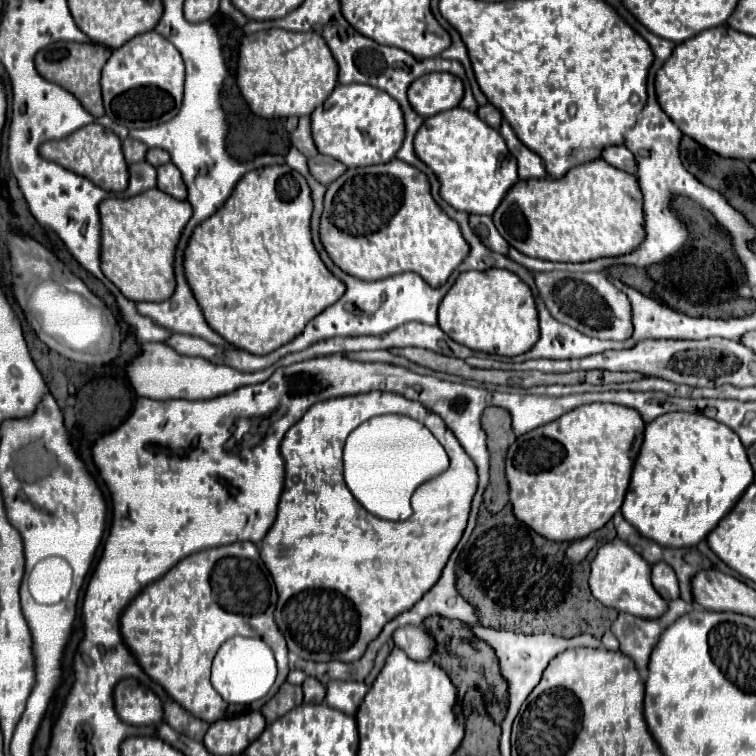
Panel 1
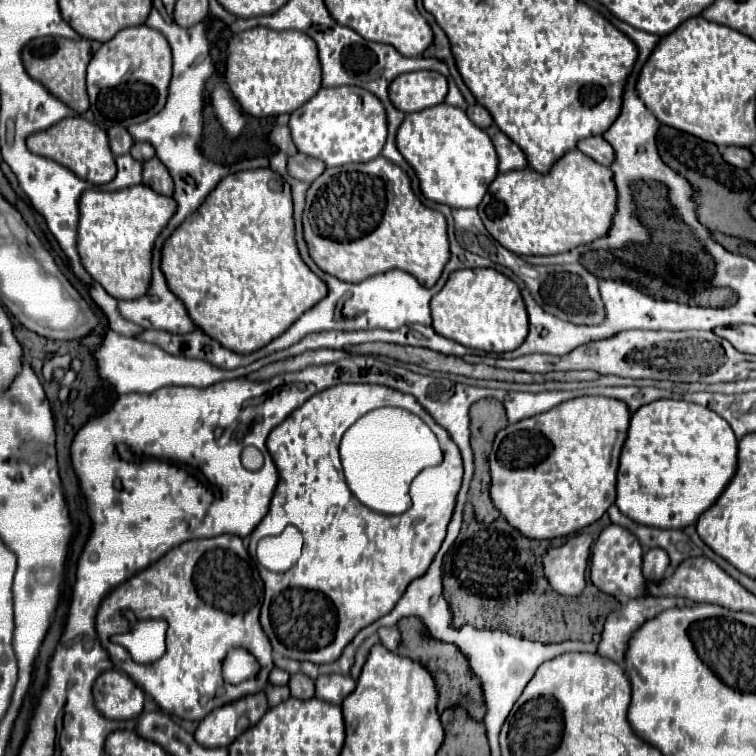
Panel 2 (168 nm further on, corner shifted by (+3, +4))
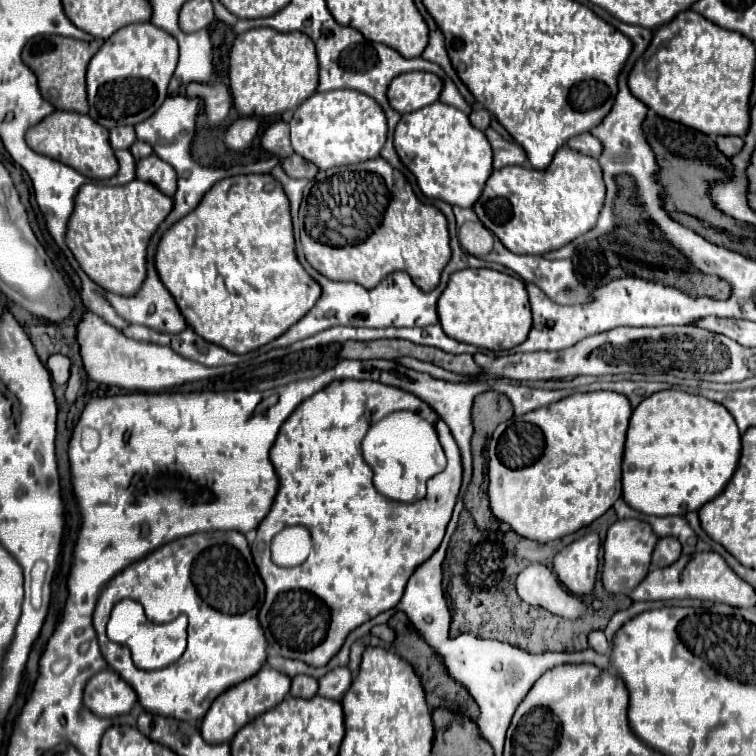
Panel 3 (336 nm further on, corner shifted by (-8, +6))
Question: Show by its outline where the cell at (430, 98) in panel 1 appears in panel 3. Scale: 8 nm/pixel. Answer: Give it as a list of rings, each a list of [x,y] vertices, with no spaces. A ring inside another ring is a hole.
[[[406,72],[392,80],[388,98],[394,110],[400,114],[416,112],[428,104],[434,104],[442,94],[442,80],[432,72]]]

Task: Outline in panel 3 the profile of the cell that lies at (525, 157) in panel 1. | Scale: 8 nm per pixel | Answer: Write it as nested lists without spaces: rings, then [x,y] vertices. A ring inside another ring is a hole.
[[[492,128],[486,130],[486,136],[488,136],[488,140],[492,144],[492,150],[494,150],[494,170],[500,170],[500,168],[510,166],[510,164],[524,164],[526,162],[526,152],[520,144],[504,140]]]

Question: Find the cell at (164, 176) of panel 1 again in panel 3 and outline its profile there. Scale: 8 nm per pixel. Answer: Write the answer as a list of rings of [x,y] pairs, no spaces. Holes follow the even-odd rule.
[[[156,154],[142,158],[136,162],[136,178],[142,182],[154,184],[166,196],[174,196],[176,192],[176,172],[174,168],[160,160]]]

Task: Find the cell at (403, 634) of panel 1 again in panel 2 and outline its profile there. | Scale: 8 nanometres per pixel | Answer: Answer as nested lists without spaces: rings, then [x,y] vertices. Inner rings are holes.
[[[389,626],[389,628],[379,628],[377,630],[379,638],[381,638],[381,644],[385,648],[389,648],[391,652],[397,650],[397,644],[399,644],[399,630],[395,626]]]

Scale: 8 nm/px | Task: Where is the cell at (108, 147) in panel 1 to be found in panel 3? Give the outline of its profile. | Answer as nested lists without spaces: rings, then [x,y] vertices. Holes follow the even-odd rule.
[[[56,110],[48,118],[44,118],[38,126],[34,126],[26,132],[26,142],[34,152],[56,158],[56,160],[72,166],[80,174],[94,178],[94,180],[112,178],[120,168],[118,160],[114,156],[114,150],[108,142],[108,130],[104,126],[100,126],[98,122],[92,122],[90,116],[84,116],[78,112]]]

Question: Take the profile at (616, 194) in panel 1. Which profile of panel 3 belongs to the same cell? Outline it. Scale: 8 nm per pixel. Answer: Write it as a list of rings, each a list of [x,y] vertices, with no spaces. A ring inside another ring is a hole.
[[[568,146],[560,148],[546,170],[506,166],[494,170],[474,210],[482,224],[514,254],[546,254],[590,232],[602,212],[606,186],[596,158]]]

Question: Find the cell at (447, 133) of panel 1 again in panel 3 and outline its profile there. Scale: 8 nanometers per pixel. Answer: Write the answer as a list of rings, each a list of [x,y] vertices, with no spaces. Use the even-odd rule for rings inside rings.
[[[434,102],[426,108],[402,116],[394,132],[394,146],[400,160],[416,176],[426,198],[438,198],[452,206],[470,208],[488,174],[492,174],[492,146],[482,130],[476,130],[468,116],[444,102]]]

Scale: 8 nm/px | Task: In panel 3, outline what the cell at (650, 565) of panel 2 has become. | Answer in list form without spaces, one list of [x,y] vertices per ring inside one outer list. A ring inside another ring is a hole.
[[[672,536],[660,538],[654,548],[654,554],[652,554],[652,564],[656,568],[666,568],[666,566],[674,564],[678,558],[680,558],[680,542]]]

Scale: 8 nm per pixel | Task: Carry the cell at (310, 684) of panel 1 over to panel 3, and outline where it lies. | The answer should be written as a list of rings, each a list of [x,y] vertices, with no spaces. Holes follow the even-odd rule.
[[[298,674],[296,678],[292,678],[290,694],[296,698],[312,698],[318,694],[318,680],[306,674]]]

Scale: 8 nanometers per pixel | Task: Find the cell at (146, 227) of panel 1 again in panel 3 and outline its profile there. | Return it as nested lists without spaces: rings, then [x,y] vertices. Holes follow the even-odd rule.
[[[132,180],[124,186],[84,184],[76,194],[76,206],[68,222],[68,248],[98,286],[120,296],[136,294],[144,284],[148,242],[172,208],[174,198],[148,182]]]

